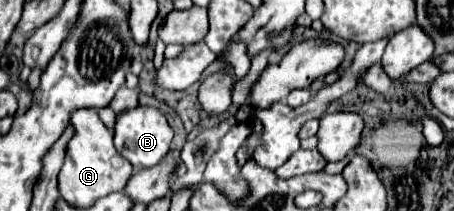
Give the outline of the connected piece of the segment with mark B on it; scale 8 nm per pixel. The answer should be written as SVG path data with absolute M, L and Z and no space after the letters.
M135 107L117 115L115 121L115 149L135 167L147 169L155 167L167 153L173 139L173 129L169 127L165 115L155 107Z

